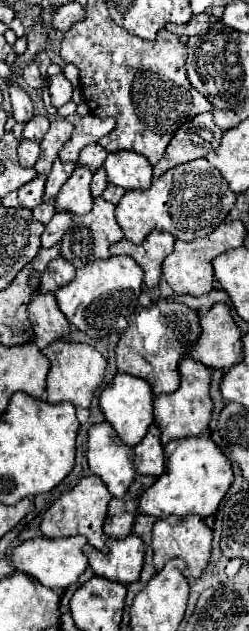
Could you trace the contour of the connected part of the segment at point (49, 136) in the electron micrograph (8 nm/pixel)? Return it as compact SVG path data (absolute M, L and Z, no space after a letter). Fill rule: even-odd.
M58 119L58 121L52 121L50 123L48 133L40 141L40 157L38 157L38 163L34 165L34 169L40 175L48 175L50 173L50 167L52 167L54 159L58 157L58 151L62 149L62 145L72 135L72 129L74 129L74 125L70 121L66 121L66 119Z

